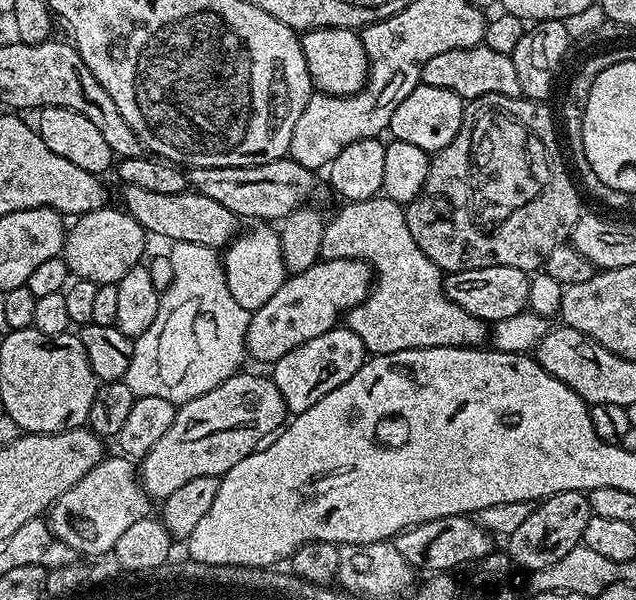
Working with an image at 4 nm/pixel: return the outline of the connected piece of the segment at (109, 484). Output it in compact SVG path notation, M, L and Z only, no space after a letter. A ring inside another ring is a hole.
M123 455L105 456L70 491L52 504L46 520L52 534L74 550L77 555L100 559L111 554L118 538L138 519L149 516L150 498L140 483L138 469Z

